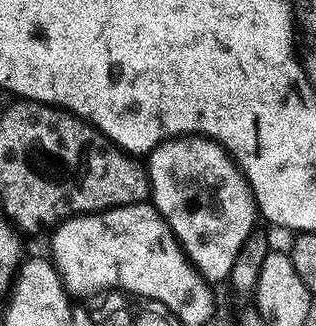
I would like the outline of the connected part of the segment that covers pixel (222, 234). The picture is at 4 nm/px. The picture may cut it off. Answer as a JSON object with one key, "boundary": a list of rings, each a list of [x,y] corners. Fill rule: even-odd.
{"boundary":[[[198,135],[178,137],[177,144],[179,150],[157,159],[155,168],[148,169],[151,203],[175,234],[190,264],[206,280],[213,276],[213,264],[221,268],[229,260],[229,252],[237,259],[240,248],[255,232],[257,202],[245,175],[220,144]]]}

